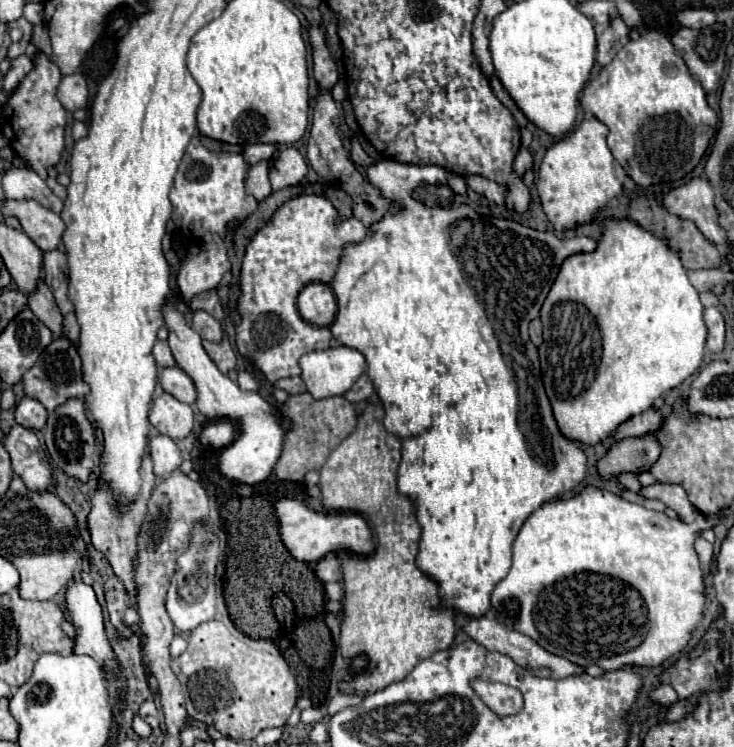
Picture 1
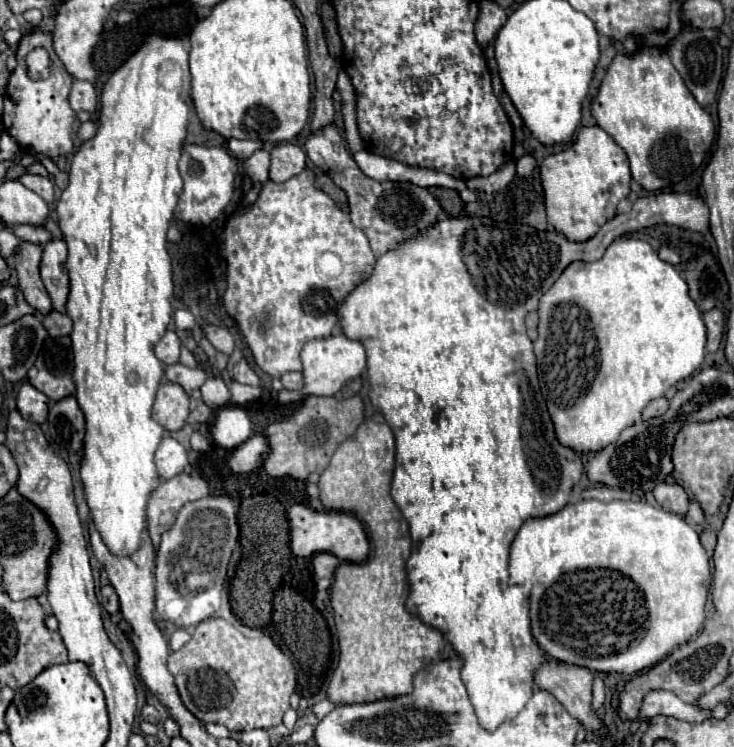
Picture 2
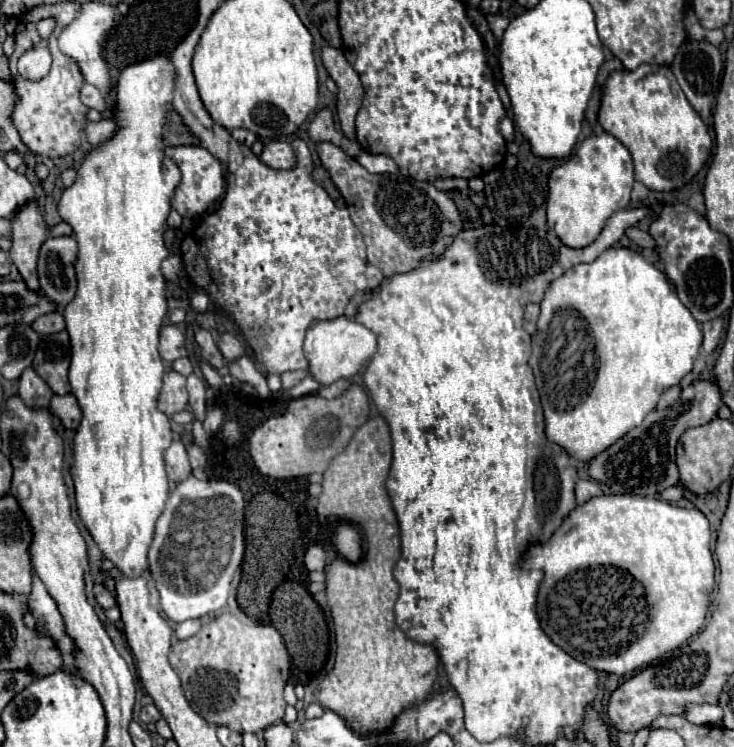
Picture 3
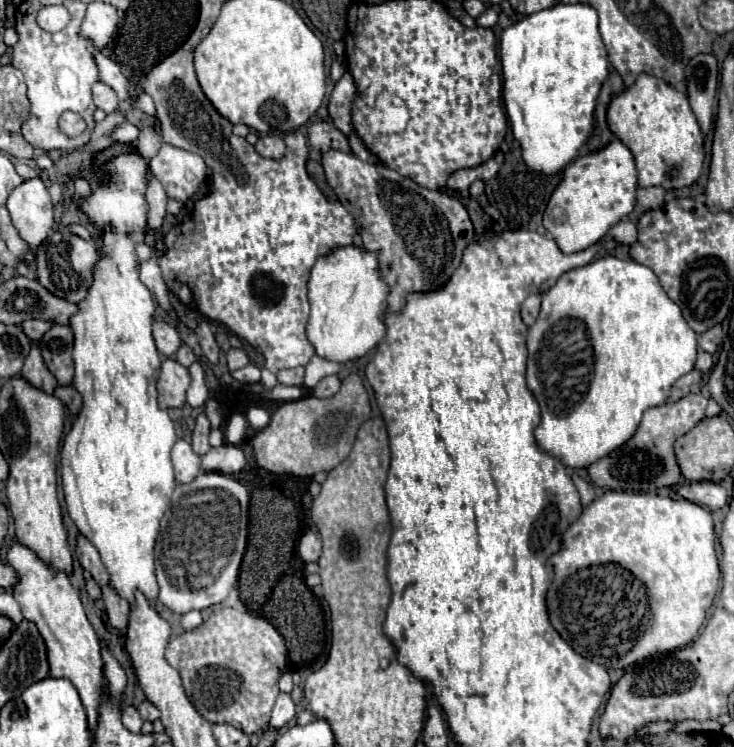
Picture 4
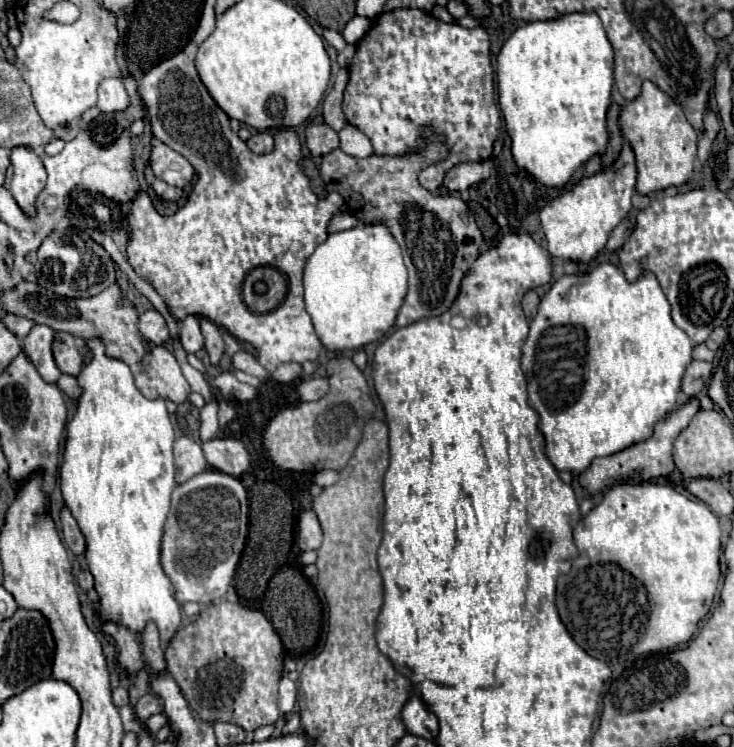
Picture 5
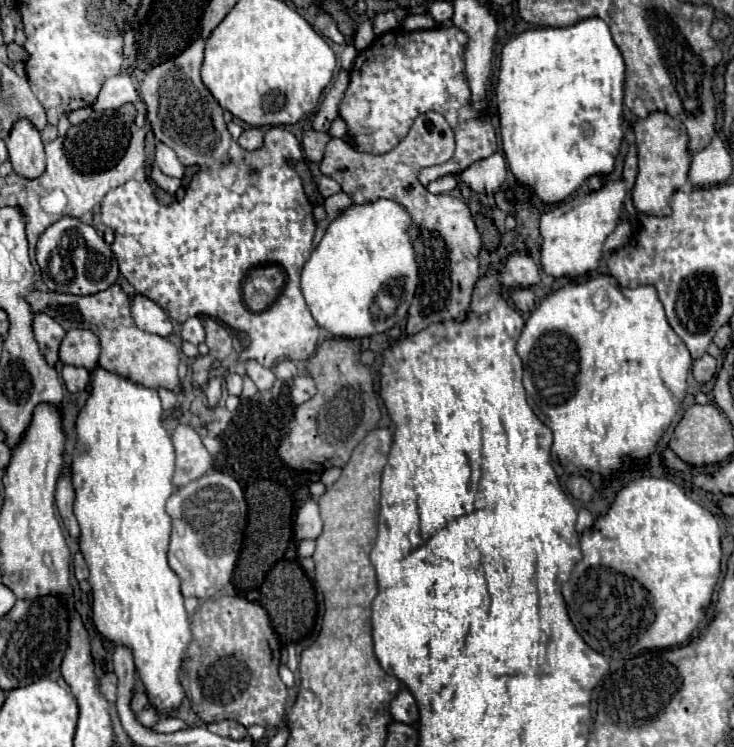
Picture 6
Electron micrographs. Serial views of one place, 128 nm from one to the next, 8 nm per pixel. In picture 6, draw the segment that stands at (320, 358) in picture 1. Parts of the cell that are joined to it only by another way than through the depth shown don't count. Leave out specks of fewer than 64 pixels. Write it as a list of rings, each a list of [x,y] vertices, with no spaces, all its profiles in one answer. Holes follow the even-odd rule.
[[[384,198],[366,206],[352,204],[330,222],[324,238],[304,264],[302,294],[318,326],[332,338],[366,338],[404,320],[419,284],[414,250],[406,234],[410,222],[410,214],[400,204]],[[392,280],[400,282],[402,296],[396,310],[384,314],[376,306],[376,296]]]

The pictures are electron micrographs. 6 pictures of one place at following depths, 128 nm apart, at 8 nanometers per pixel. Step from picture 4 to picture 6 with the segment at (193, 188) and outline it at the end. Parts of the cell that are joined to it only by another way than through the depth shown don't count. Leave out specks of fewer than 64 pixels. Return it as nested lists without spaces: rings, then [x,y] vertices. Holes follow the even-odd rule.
[[[162,142],[156,144],[154,162],[156,162],[156,166],[158,166],[166,176],[172,176],[172,178],[182,178],[182,176],[184,176],[184,170],[186,170],[184,164],[178,160],[176,152],[174,152],[170,146],[162,144]]]

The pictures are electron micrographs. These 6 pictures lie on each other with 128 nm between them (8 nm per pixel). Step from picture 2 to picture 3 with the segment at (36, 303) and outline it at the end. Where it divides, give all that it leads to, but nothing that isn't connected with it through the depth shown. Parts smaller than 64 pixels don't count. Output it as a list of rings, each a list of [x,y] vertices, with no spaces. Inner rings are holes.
[[[32,202],[22,206],[12,218],[12,250],[8,252],[8,256],[16,264],[28,288],[32,288],[34,292],[40,290],[36,262],[40,246],[46,238],[46,222],[38,210],[38,204]]]

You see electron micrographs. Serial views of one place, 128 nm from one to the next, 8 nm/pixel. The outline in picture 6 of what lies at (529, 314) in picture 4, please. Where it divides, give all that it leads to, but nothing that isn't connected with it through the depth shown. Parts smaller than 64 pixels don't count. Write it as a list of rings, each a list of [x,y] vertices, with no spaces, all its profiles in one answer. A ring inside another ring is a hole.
[[[520,288],[512,292],[512,300],[516,304],[516,308],[524,314],[530,314],[534,310],[534,292],[528,288]]]

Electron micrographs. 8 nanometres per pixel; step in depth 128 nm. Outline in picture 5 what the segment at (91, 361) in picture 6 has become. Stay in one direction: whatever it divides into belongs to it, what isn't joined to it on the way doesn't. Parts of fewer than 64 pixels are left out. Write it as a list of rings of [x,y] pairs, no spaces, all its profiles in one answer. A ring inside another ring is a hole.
[[[56,332],[52,352],[60,372],[70,376],[78,376],[80,364],[90,356],[86,350],[86,342],[68,332]]]

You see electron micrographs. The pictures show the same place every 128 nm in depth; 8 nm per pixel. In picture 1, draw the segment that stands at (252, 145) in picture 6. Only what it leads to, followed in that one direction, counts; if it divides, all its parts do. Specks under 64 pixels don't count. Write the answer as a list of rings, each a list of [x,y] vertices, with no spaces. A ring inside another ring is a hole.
[[[286,148],[280,152],[270,172],[272,190],[282,190],[286,186],[292,186],[294,182],[304,182],[304,176],[306,176],[304,156],[294,148]]]

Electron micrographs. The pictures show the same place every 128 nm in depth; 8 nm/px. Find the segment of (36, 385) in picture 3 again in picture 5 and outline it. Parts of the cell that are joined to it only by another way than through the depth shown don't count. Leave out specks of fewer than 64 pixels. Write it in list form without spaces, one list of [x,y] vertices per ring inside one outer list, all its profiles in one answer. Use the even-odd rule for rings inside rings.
[[[34,326],[32,332],[22,340],[22,350],[28,356],[28,360],[36,366],[40,376],[54,384],[60,378],[60,370],[54,364],[52,358],[52,338],[54,330],[48,326]]]

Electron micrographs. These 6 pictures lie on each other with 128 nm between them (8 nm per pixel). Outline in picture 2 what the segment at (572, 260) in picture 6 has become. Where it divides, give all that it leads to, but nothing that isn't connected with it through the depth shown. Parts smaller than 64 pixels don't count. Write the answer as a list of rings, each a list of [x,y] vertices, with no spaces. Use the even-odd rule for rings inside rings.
[[[580,128],[576,140],[562,152],[550,154],[540,164],[548,222],[568,240],[588,240],[600,226],[616,216],[616,206],[630,192],[630,168],[624,150],[600,128]]]

